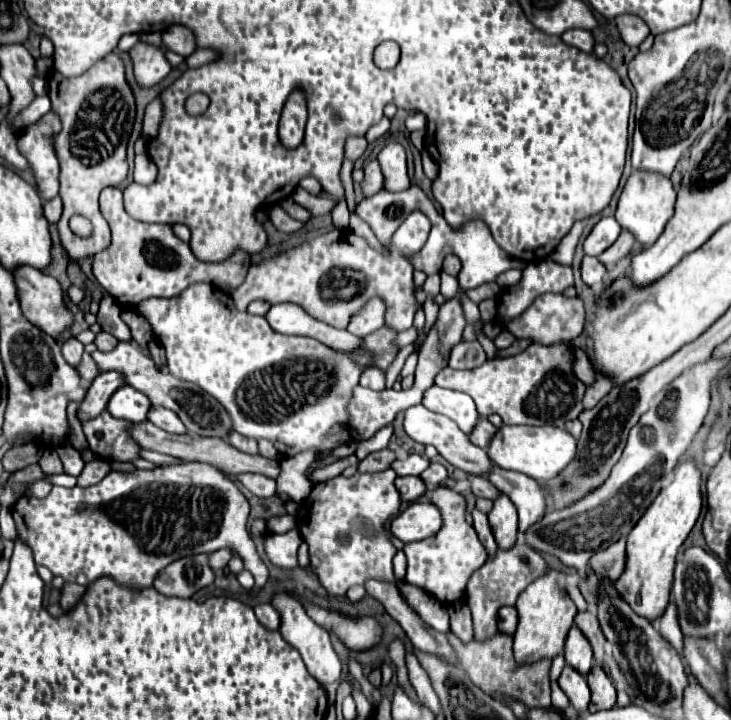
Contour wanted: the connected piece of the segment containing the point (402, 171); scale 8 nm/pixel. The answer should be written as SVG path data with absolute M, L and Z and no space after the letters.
M392 141L378 153L378 163L384 171L388 191L406 191L410 189L410 179L406 173L406 151L400 143Z

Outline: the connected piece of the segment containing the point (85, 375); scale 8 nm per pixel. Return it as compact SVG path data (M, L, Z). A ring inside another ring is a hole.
M84 353L84 357L82 357L82 369L78 369L78 373L80 373L80 377L82 377L84 381L92 383L92 381L96 379L96 375L100 373L100 369L98 369L96 361L94 361L88 353Z

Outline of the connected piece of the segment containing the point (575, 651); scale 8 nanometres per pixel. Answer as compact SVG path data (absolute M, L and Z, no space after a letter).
M574 625L566 637L566 647L564 647L564 657L566 663L574 669L578 669L578 673L588 675L592 669L592 647L588 643L588 639L582 635L582 631Z

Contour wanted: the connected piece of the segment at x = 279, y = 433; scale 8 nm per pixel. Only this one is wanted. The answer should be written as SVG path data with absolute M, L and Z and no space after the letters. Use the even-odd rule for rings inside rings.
M194 283L178 297L152 297L136 307L138 313L150 321L154 335L166 349L170 373L212 395L228 411L234 431L256 441L268 439L282 455L294 457L308 449L326 453L350 443L348 403L352 391L366 367L386 371L394 363L400 353L396 345L398 331L384 325L366 335L358 351L370 351L372 361L370 365L362 365L352 359L352 353L336 351L310 337L286 337L272 327L266 329L266 325L222 325L224 297L228 295L218 287ZM272 409L276 413L272 413ZM334 425L342 429L330 435Z

